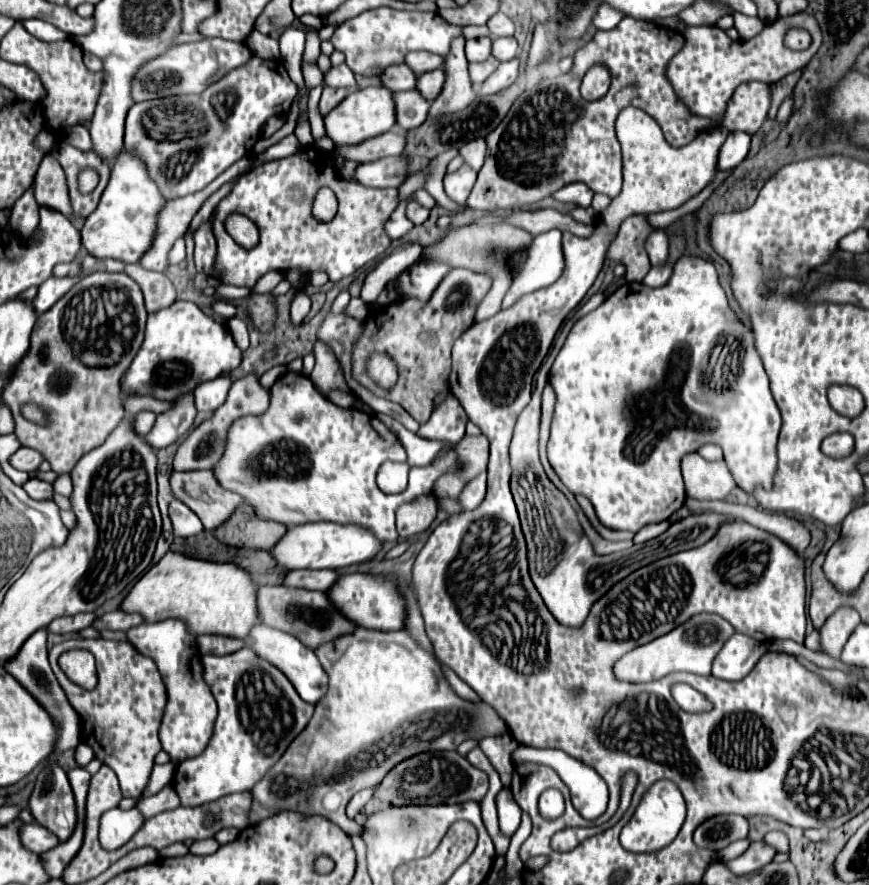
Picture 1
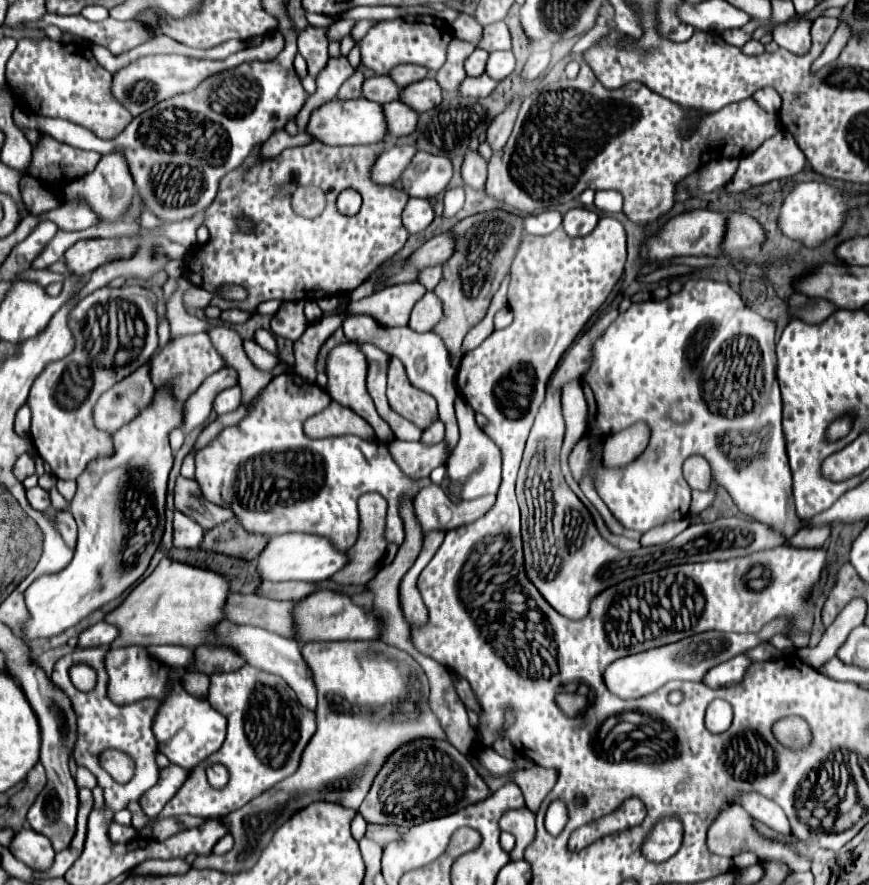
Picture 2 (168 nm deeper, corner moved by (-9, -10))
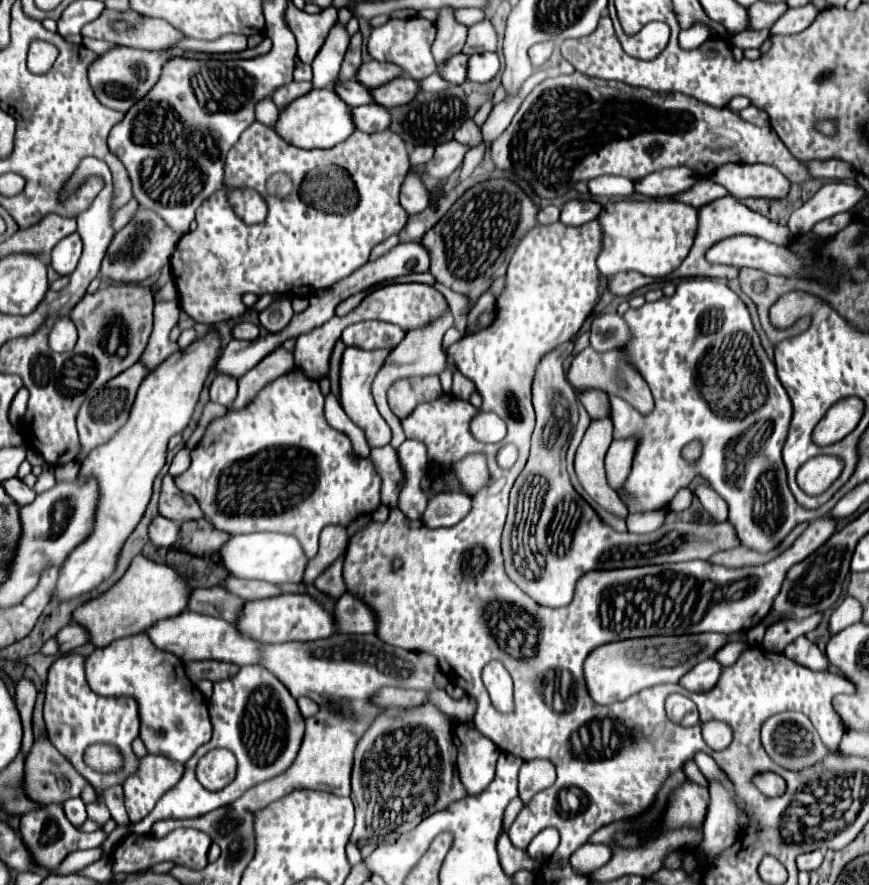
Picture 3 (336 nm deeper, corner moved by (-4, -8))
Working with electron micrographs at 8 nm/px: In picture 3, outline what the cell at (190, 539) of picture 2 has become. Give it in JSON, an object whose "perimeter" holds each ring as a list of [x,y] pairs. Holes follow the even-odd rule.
{"perimeter":[[[156,517],[150,525],[150,541],[156,547],[172,547],[180,539],[180,525],[172,519]]]}

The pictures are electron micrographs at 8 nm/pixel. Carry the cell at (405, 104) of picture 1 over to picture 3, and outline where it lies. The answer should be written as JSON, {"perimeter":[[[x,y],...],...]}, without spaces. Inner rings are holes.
{"perimeter":[[[378,103],[372,105],[362,105],[362,107],[354,107],[354,123],[358,127],[358,131],[364,133],[378,133],[378,131],[386,131],[390,127],[390,111]]]}

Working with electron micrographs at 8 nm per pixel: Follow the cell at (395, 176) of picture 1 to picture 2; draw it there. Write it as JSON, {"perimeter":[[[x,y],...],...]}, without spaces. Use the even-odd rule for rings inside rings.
{"perimeter":[[[417,153],[403,173],[403,189],[411,197],[433,197],[447,189],[453,177],[453,163],[447,157],[431,155],[431,153]]]}

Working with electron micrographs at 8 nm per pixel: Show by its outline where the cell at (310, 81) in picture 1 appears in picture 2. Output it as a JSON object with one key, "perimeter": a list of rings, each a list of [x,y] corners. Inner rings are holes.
{"perimeter":[[[307,25],[301,33],[299,33],[299,53],[303,55],[303,59],[307,61],[309,73],[315,77],[327,63],[329,55],[327,55],[327,31],[329,27],[315,27],[315,25]]]}

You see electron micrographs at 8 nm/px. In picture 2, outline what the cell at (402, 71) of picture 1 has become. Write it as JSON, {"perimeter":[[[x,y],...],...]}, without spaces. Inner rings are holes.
{"perimeter":[[[387,75],[371,77],[371,79],[365,79],[365,83],[363,83],[363,97],[369,101],[375,101],[375,103],[381,103],[381,105],[399,101],[399,91],[401,91],[401,87],[397,87],[391,81],[391,77],[387,77]]]}

